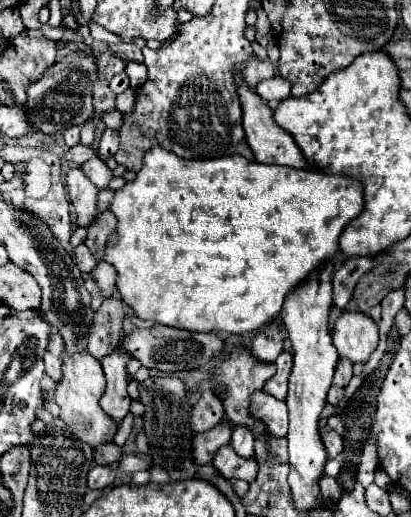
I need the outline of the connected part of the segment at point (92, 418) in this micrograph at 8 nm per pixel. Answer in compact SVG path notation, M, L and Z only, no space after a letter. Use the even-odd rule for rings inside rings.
M63 349L63 377L55 389L55 403L61 407L61 419L69 425L73 435L77 439L83 439L85 443L91 443L91 447L111 443L115 437L115 425L111 419L107 419L105 411L99 407L99 395L105 387L105 375L101 369L101 363L89 355L89 353L67 353Z

